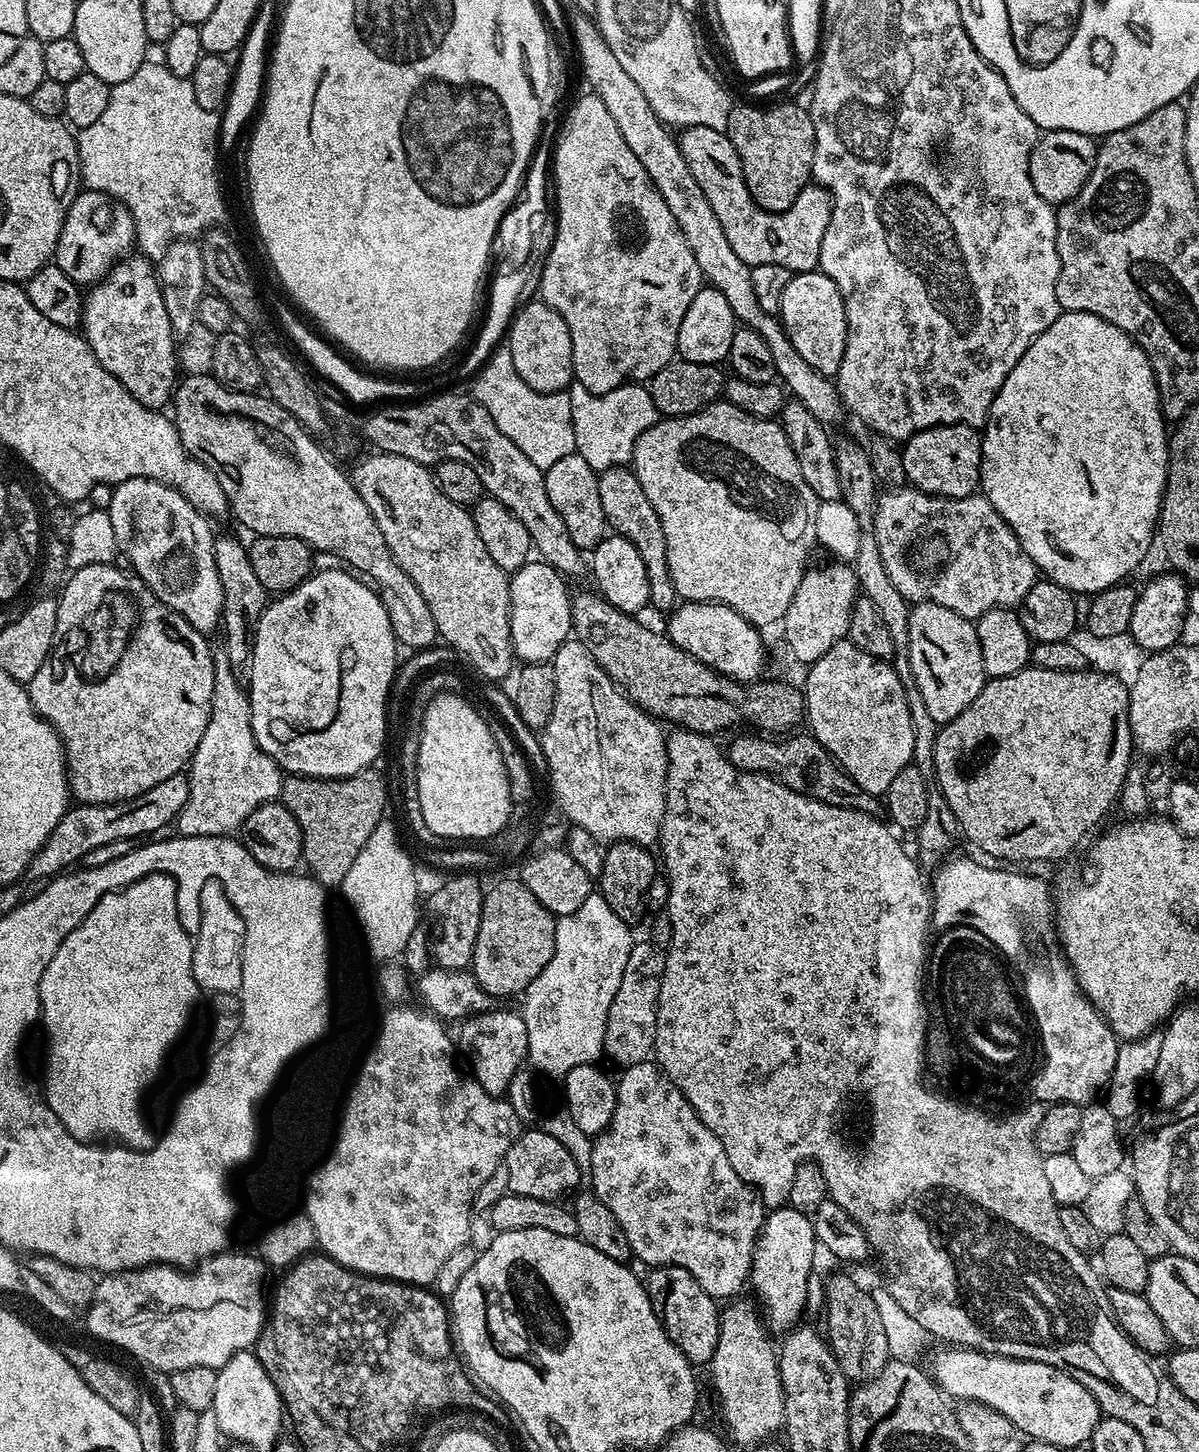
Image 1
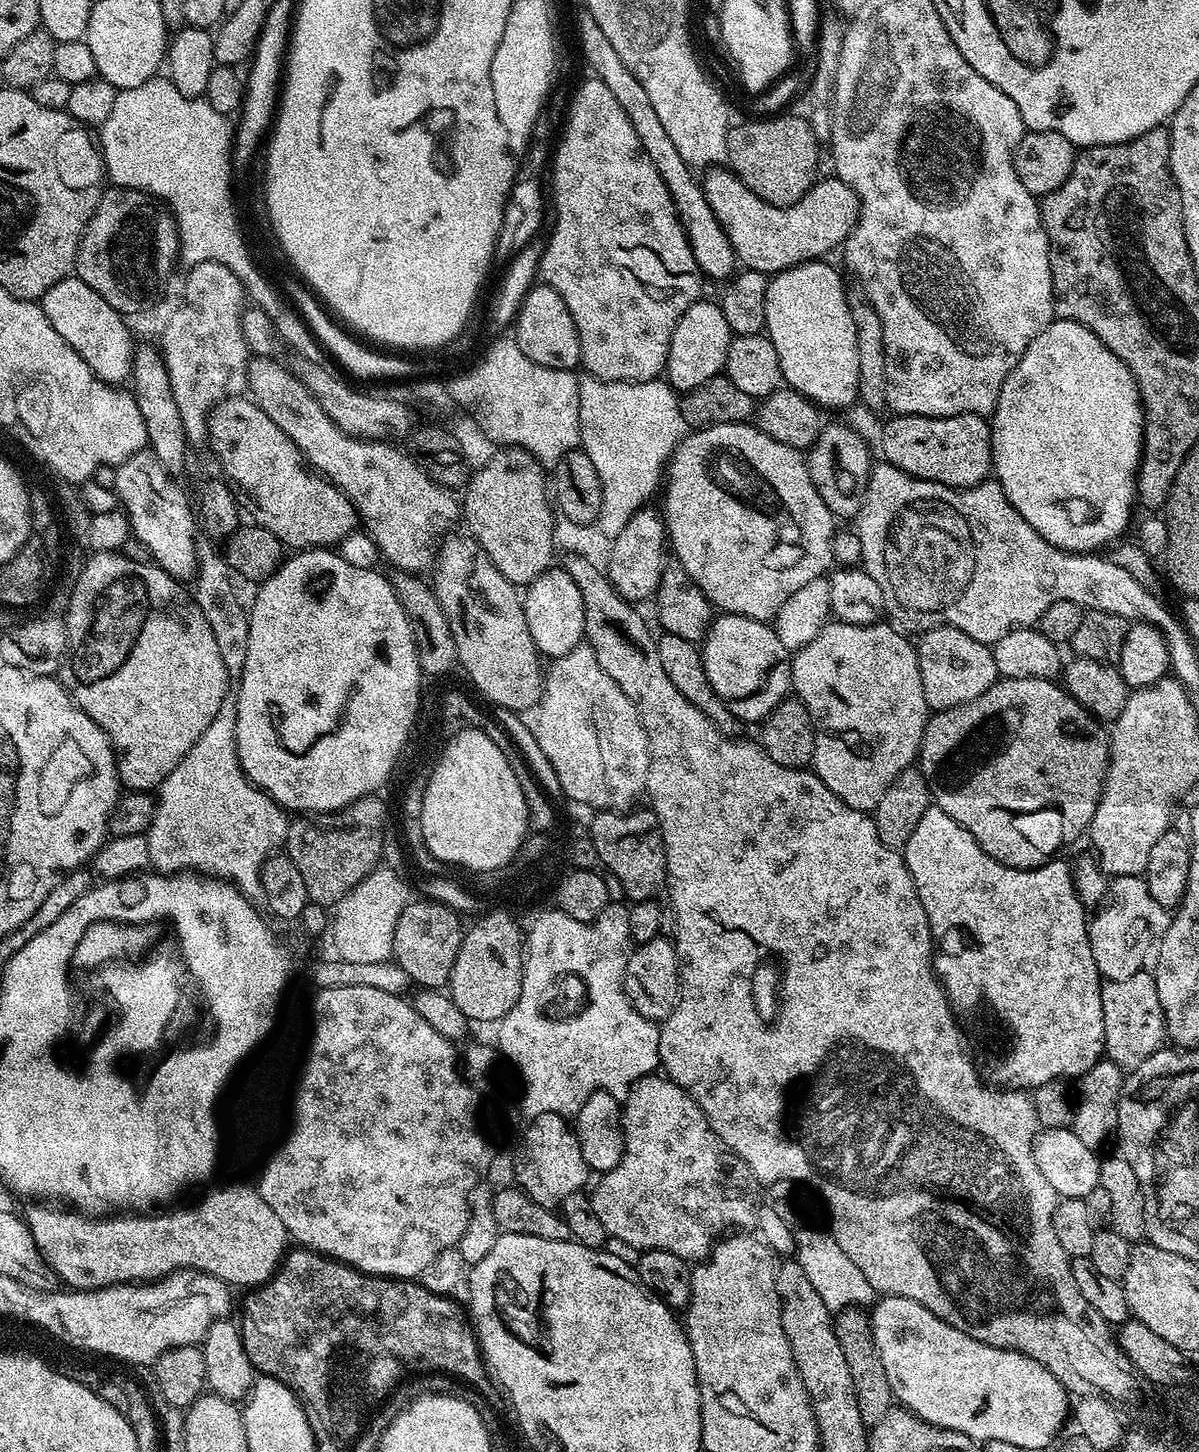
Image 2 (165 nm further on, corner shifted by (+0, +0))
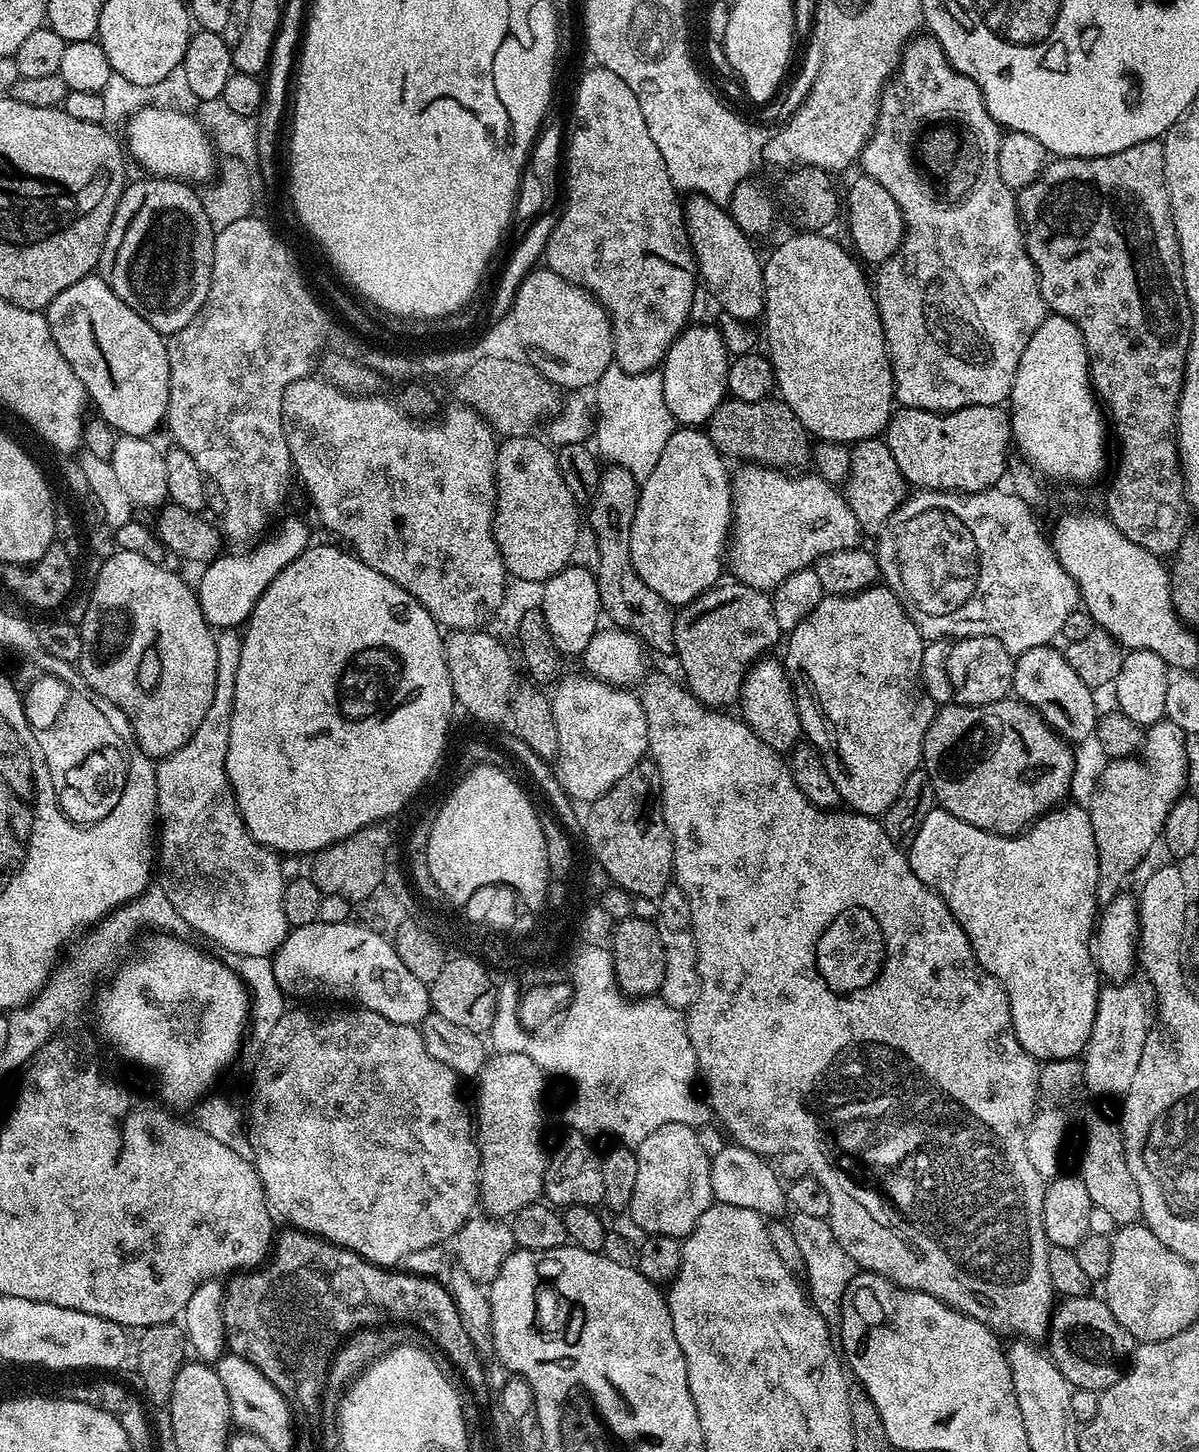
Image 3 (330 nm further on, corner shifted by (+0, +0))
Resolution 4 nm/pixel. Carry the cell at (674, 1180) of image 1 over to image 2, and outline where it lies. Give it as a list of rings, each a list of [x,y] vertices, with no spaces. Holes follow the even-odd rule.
[[[653,1074],[644,1076],[641,1080],[631,1081],[628,1097],[622,1100],[622,1123],[624,1126],[624,1153],[622,1154],[622,1162],[618,1162],[618,1166],[614,1166],[614,1170],[603,1173],[599,1177],[600,1185],[597,1186],[596,1192],[591,1193],[592,1205],[598,1214],[598,1218],[602,1218],[602,1226],[608,1231],[609,1237],[614,1241],[621,1240],[624,1244],[629,1244],[635,1250],[670,1250],[670,1254],[678,1254],[678,1258],[689,1262],[699,1262],[707,1258],[712,1253],[712,1247],[716,1245],[716,1241],[721,1239],[725,1234],[731,1233],[733,1230],[752,1230],[752,1228],[761,1219],[760,1216],[760,1191],[762,1185],[759,1178],[752,1173],[750,1166],[740,1156],[736,1156],[728,1149],[718,1138],[718,1134],[714,1134],[714,1130],[710,1126],[710,1122],[706,1122],[706,1118],[702,1114],[699,1106],[688,1097],[688,1093],[684,1092],[676,1083],[669,1080],[663,1074]]]

